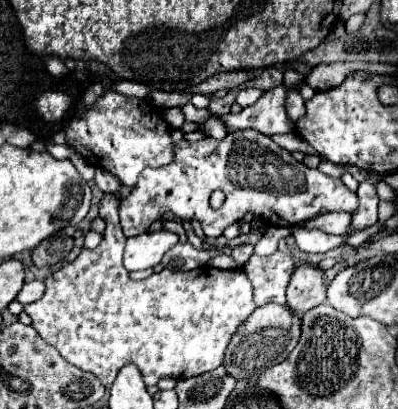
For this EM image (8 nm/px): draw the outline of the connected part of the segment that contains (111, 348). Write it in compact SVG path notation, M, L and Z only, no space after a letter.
M109 193L101 201L99 215L107 223L101 245L93 251L83 249L75 261L49 275L45 279L47 291L43 299L25 305L25 311L33 319L31 325L71 365L93 373L105 387L111 387L119 369L129 363L137 365L145 385L157 385L157 381L163 377L187 379L217 369L231 335L237 331L237 325L241 325L255 309L253 287L249 287L249 279L245 279L241 269L221 271L205 265L187 273L163 269L161 273L153 273L143 281L131 281L121 263L127 237L119 225L117 203L119 199Z

